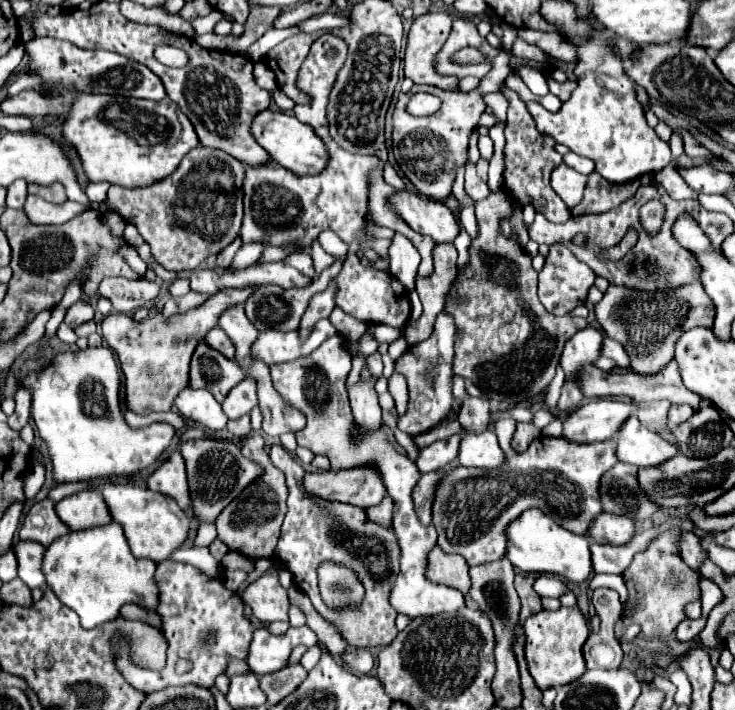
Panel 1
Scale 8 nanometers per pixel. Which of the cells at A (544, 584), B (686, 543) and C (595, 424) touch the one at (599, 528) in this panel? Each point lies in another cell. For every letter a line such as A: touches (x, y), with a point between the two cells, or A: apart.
A: apart
B: apart
C: apart

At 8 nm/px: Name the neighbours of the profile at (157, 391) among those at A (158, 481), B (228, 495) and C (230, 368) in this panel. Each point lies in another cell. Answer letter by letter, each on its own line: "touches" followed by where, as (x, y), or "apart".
A: apart
B: apart
C: touches (190, 361)

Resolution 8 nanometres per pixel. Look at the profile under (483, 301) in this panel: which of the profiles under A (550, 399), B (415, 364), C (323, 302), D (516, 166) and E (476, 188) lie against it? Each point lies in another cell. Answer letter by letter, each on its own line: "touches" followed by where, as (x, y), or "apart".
A: touches (551, 380)
B: touches (453, 356)
C: apart
D: touches (508, 216)
E: touches (485, 198)

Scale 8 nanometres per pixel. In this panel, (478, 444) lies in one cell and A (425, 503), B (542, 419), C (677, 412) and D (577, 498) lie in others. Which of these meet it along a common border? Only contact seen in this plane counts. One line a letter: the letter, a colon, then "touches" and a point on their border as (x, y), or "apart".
A: apart
B: apart
C: apart
D: touches (488, 469)

